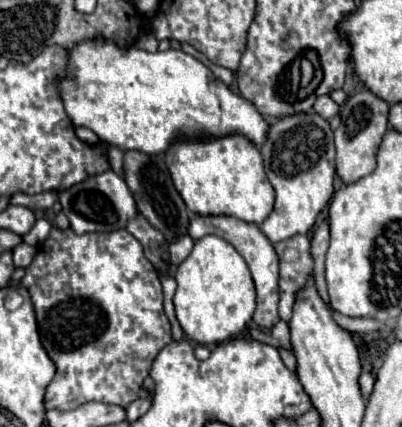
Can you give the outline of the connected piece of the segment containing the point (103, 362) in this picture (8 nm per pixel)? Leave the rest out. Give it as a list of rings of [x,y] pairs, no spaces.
[[[55,225],[37,249],[35,261],[25,269],[23,287],[31,293],[41,343],[55,363],[55,377],[45,393],[47,409],[79,407],[89,401],[127,407],[139,399],[139,389],[151,371],[157,353],[171,343],[171,325],[163,311],[163,291],[155,267],[145,259],[141,243],[125,229],[113,233],[77,235],[73,229],[59,231]]]

